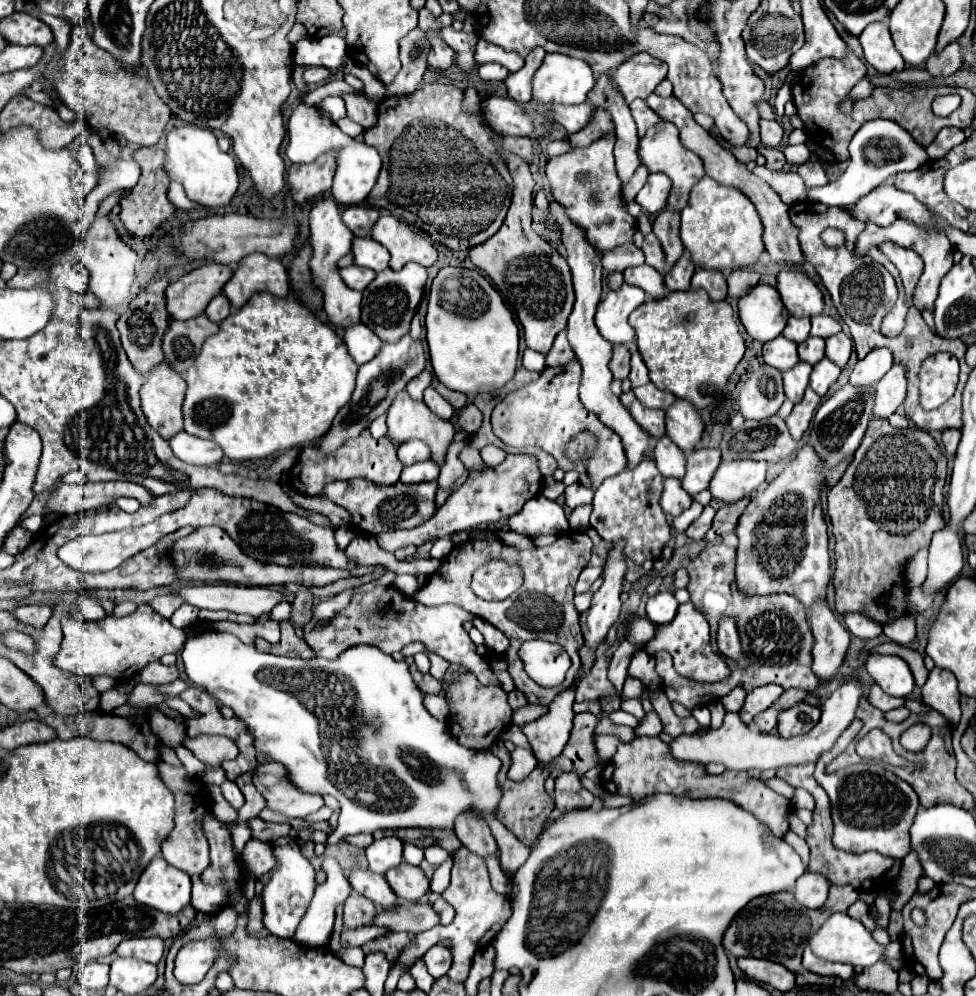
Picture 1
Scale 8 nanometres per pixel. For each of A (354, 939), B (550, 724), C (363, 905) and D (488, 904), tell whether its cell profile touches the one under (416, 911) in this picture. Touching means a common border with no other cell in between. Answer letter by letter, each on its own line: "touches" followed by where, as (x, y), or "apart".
A: touches (382, 925)
B: apart
C: touches (374, 916)
D: touches (428, 929)

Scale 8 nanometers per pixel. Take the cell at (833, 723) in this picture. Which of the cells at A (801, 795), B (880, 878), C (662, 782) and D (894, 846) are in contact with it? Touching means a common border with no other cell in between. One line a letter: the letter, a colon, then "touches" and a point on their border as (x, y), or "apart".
A: apart
B: touches (796, 764)
C: touches (683, 760)
D: touches (836, 741)

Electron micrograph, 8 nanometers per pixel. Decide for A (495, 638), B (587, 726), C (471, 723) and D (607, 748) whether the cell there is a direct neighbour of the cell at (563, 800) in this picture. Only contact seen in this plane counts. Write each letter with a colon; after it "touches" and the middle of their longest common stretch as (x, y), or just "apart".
A: apart
B: touches (568, 772)
C: apart
D: apart

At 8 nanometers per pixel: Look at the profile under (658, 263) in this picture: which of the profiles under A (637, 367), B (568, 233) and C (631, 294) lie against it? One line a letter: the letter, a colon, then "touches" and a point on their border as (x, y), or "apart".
A: apart
B: apart
C: apart

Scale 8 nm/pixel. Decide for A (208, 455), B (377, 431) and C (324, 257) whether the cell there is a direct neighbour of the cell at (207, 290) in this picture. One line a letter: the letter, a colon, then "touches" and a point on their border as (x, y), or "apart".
A: apart
B: apart
C: apart

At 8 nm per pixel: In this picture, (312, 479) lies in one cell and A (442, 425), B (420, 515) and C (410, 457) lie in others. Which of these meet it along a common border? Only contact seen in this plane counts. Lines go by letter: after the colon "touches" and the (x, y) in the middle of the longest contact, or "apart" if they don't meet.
A: touches (391, 441)
B: touches (358, 477)
C: touches (398, 458)

